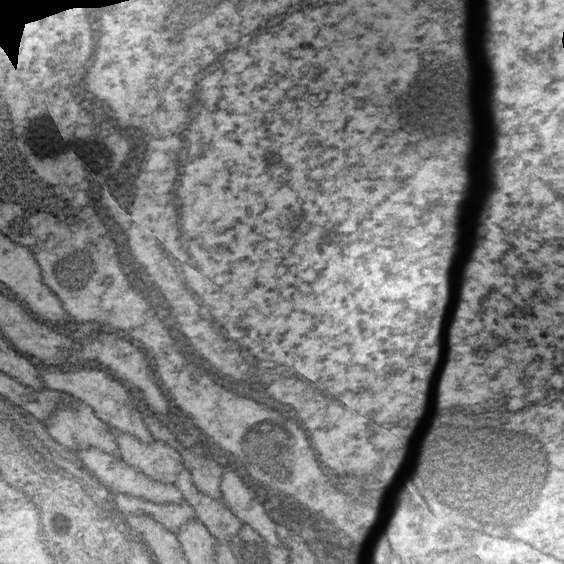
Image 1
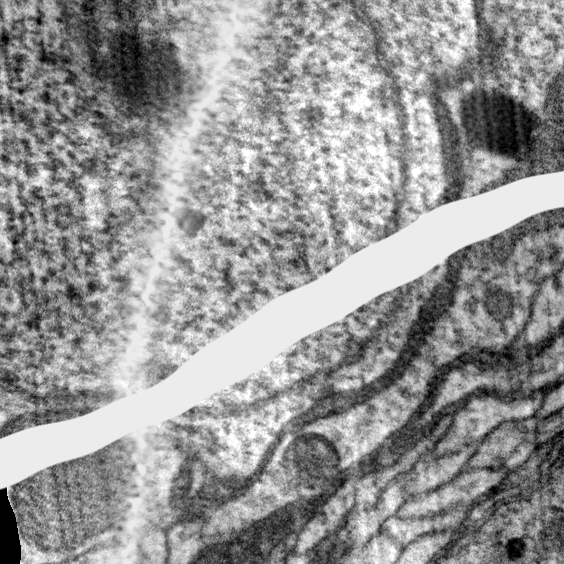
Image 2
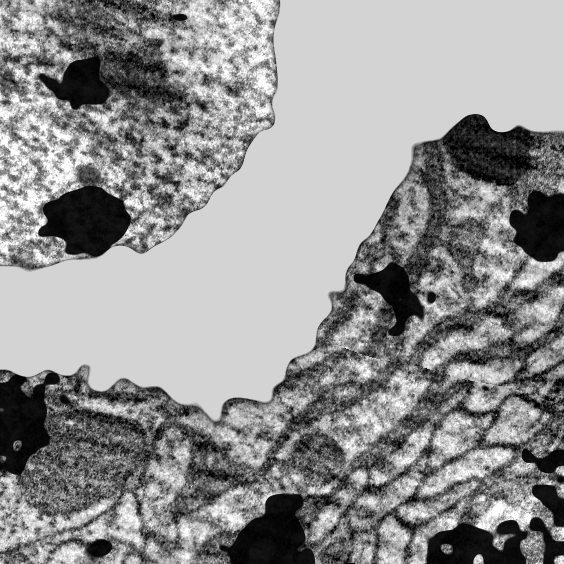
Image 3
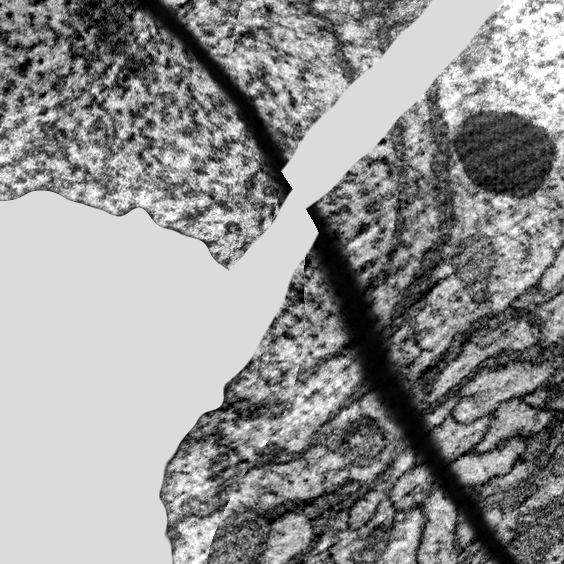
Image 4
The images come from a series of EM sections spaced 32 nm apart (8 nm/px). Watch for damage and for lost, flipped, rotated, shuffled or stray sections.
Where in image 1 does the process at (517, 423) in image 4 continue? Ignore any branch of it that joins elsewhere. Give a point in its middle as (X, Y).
(75, 427)

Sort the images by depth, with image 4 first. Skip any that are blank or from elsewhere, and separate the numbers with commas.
4, 3, 2, 1

